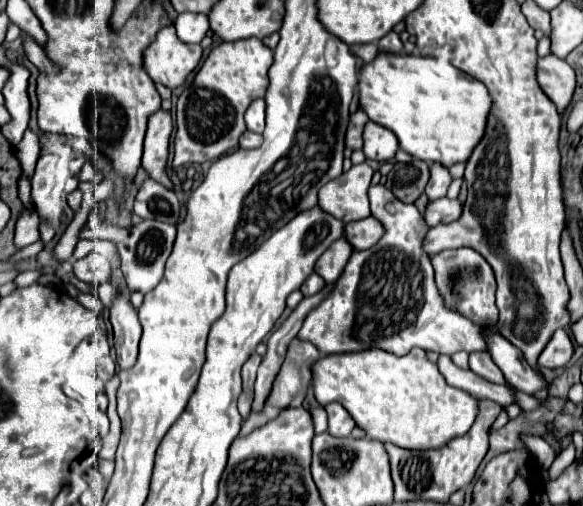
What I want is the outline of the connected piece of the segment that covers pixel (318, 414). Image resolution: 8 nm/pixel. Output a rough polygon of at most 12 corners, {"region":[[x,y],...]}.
{"region":[[311,410],[315,432],[327,432],[327,412]]}

